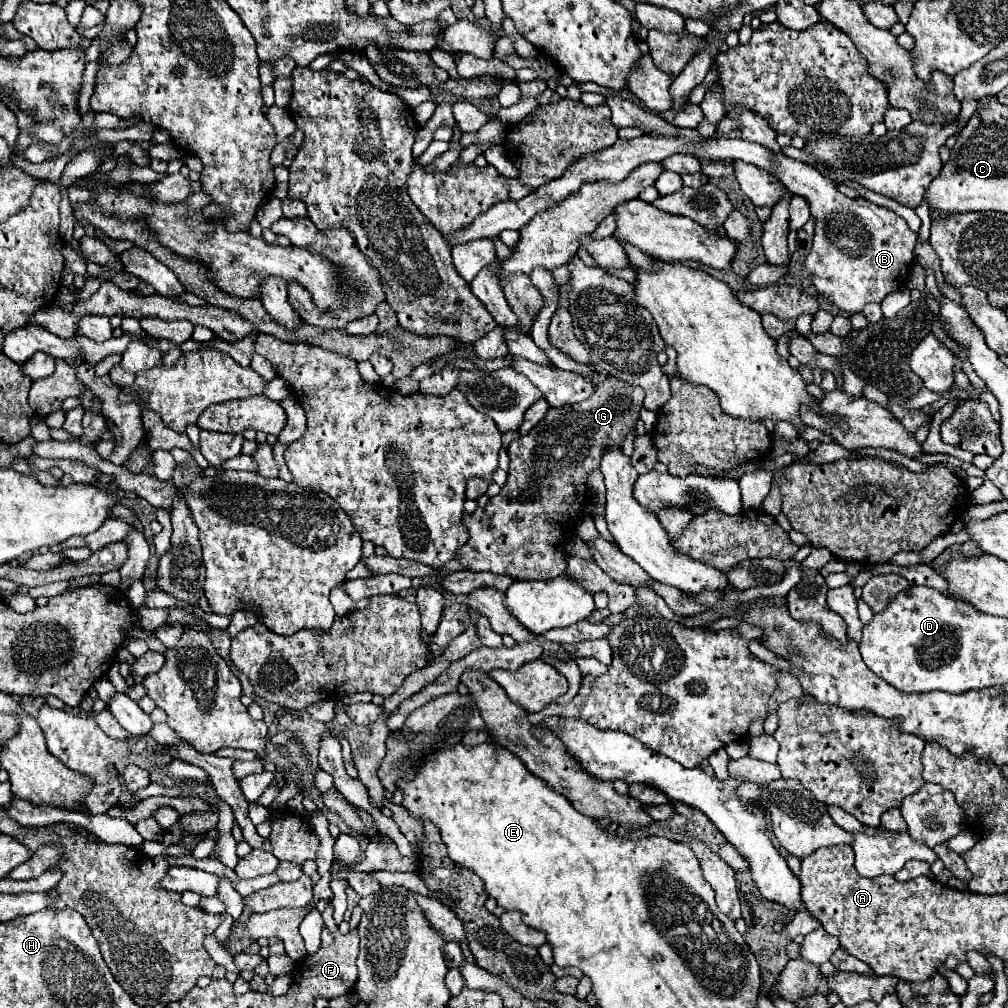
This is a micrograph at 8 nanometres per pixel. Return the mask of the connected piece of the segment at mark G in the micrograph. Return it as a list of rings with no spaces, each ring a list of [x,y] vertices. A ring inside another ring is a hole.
[[[608,376],[604,382],[596,384],[596,394],[592,398],[580,404],[550,408],[526,436],[512,440],[512,444],[508,446],[508,480],[502,486],[500,494],[490,498],[484,508],[476,508],[470,516],[464,514],[462,522],[468,528],[468,540],[456,552],[456,560],[462,564],[462,568],[474,572],[488,570],[494,574],[506,574],[516,580],[544,580],[564,574],[568,566],[566,542],[574,538],[574,528],[584,516],[580,514],[580,510],[588,504],[588,474],[600,468],[602,454],[608,448],[622,446],[624,438],[634,430],[638,414],[642,410],[642,400],[644,390]]]

